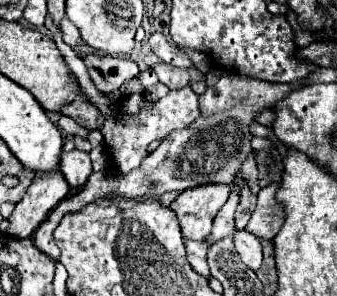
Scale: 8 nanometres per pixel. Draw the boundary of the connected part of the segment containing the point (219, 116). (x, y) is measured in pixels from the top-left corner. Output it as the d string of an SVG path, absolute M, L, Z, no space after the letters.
M223 73L215 87L207 89L199 97L199 111L201 119L177 133L171 133L161 141L161 145L149 153L143 163L129 171L127 175L119 175L113 169L93 173L89 177L89 185L81 189L81 193L73 193L71 197L65 197L53 211L51 217L47 217L37 231L33 233L33 243L37 249L41 249L45 255L49 255L53 261L59 259L59 247L53 241L53 231L61 223L61 219L67 213L77 213L85 205L95 203L99 199L113 199L123 197L131 201L143 199L159 199L167 191L183 191L205 183L227 183L233 181L233 173L241 171L241 163L247 159L251 149L251 133L249 125L255 121L255 115L269 105L281 101L289 95L289 91L297 89L297 83L269 83L253 77L241 77L239 73Z

